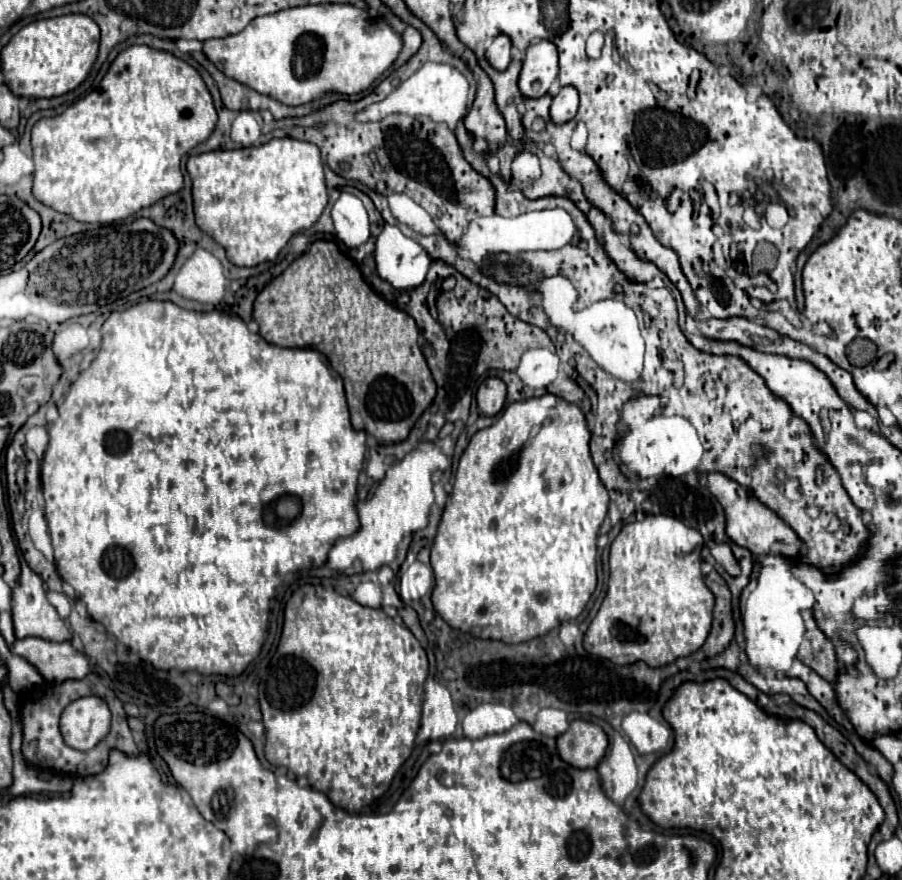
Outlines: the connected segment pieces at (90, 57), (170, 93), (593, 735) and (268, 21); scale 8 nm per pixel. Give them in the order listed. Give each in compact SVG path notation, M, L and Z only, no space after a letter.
M65 14L35 20L23 26L1 52L5 84L17 96L53 98L81 86L93 70L101 40L101 28L85 14Z
M135 44L129 46L127 50L123 50L115 62L111 64L109 72L105 74L105 78L101 80L99 88L93 90L91 94L87 94L85 98L81 98L79 102L71 104L63 114L53 116L53 118L41 118L31 132L31 144L33 144L33 160L35 160L35 172L33 172L33 196L37 200L41 200L45 206L63 212L67 216L73 216L79 222L115 222L115 220L123 220L133 216L135 212L139 212L141 208L149 208L155 202L159 202L161 198L175 194L183 188L183 172L181 172L181 158L193 150L197 144L205 142L213 130L217 126L217 110L213 106L213 98L205 86L203 76L185 60L173 56L171 52L165 50L155 50L151 46L145 44Z
M573 720L569 724L569 732L557 738L559 756L581 770L597 768L601 758L605 756L609 746L609 738L601 726L587 720Z
M307 4L279 10L273 14L257 16L239 34L203 42L203 52L225 76L287 106L303 106L321 100L325 94L361 94L387 68L393 66L401 50L403 40L385 18L371 16L369 10L361 10L351 4Z

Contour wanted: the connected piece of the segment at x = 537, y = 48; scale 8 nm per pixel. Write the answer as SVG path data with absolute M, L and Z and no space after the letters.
M539 40L527 48L527 58L519 76L521 94L527 98L541 98L559 74L559 52L549 40Z

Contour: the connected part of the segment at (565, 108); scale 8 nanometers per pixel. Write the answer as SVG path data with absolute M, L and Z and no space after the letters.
M563 86L551 104L551 120L553 122L569 122L575 118L579 108L579 94L573 86Z

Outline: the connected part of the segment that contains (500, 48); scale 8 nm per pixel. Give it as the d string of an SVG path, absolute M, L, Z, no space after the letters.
M499 34L491 46L487 48L487 60L495 70L507 70L511 62L511 38L505 34Z

